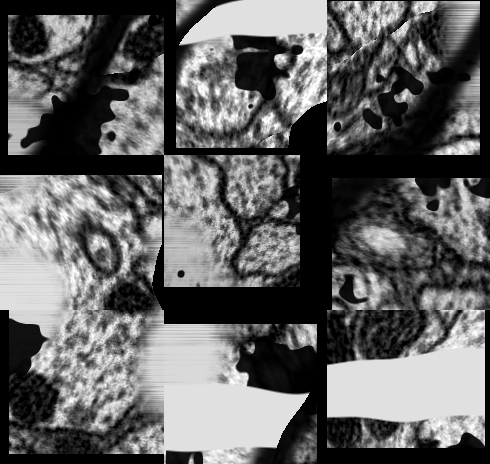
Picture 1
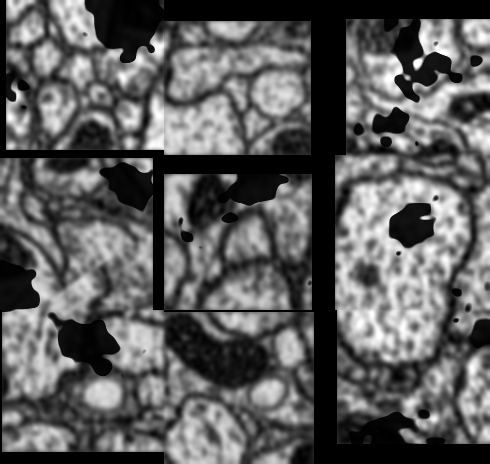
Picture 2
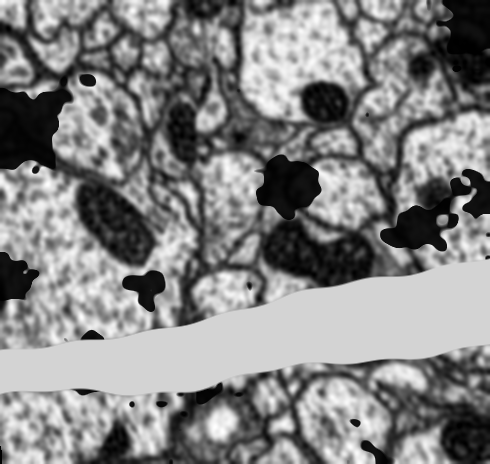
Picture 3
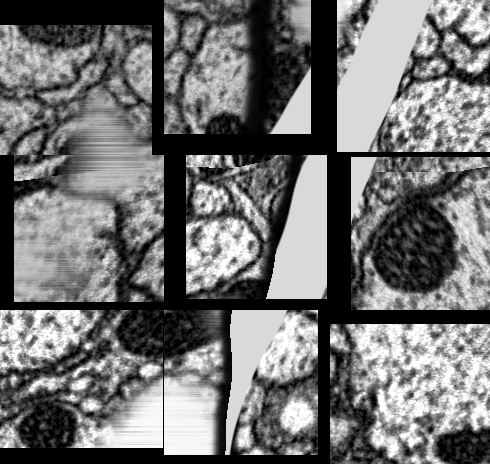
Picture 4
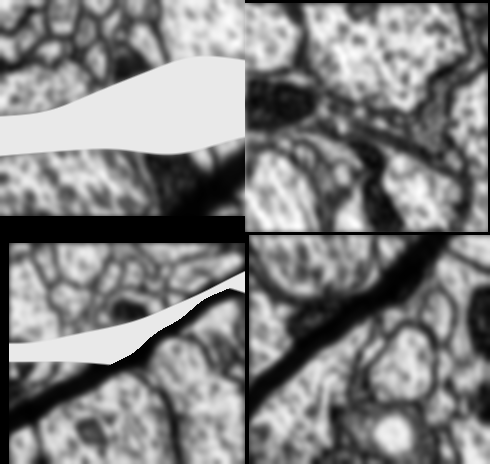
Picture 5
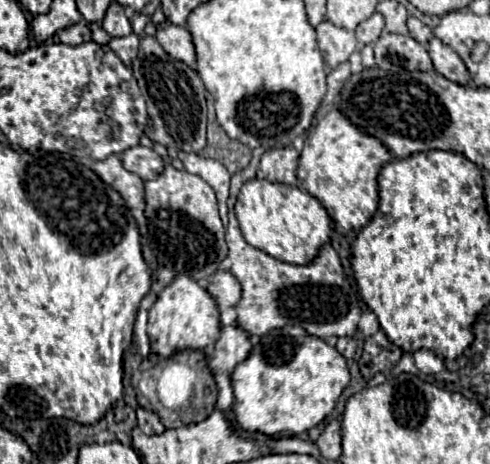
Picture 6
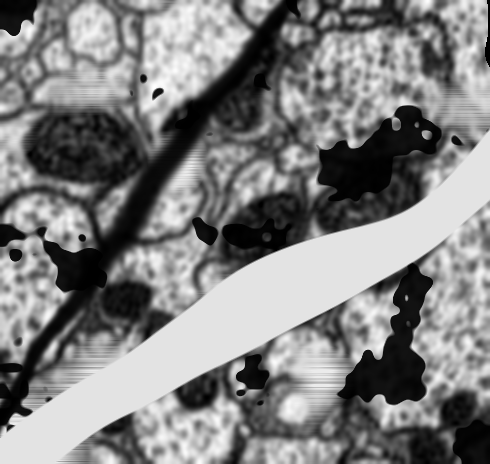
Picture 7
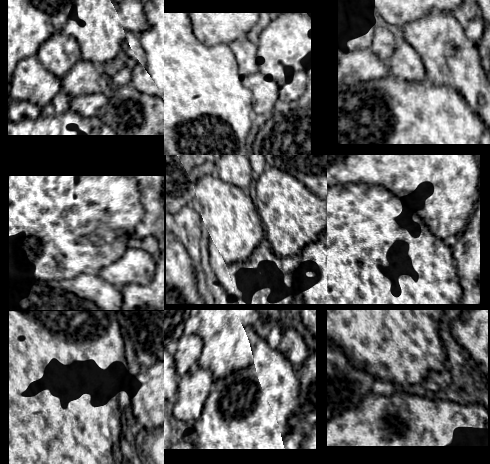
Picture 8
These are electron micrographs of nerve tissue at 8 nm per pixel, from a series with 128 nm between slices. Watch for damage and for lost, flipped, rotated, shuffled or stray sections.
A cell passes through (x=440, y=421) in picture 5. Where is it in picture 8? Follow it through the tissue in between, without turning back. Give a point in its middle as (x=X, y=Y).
(x=195, y=388)

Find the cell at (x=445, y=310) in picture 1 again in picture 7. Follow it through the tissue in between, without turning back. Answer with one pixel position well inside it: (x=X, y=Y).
(x=120, y=77)

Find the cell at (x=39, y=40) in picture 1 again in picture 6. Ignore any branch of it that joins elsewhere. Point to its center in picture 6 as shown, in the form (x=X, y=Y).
(x=260, y=65)

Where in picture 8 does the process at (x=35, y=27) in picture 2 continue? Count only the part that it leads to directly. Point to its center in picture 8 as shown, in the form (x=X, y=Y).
(x=59, y=54)

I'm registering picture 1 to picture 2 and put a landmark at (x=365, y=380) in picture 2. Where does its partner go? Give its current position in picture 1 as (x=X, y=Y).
(x=368, y=90)

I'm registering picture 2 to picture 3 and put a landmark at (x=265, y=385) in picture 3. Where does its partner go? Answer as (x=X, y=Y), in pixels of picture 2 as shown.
(x=152, y=374)

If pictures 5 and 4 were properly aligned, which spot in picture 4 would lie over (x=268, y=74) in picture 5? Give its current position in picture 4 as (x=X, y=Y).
(x=199, y=287)

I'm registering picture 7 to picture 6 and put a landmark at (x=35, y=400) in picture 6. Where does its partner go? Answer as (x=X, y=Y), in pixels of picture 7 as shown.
(x=443, y=414)

